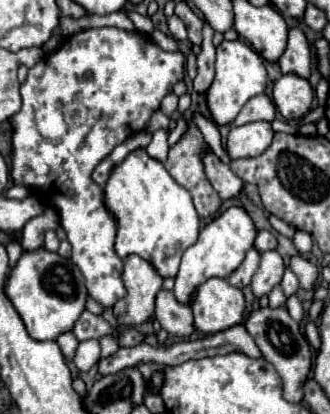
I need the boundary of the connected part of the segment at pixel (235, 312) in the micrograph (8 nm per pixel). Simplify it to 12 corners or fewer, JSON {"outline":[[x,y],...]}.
{"outline":[[208,279],[190,307],[210,335],[242,323],[246,301],[226,279]]}

